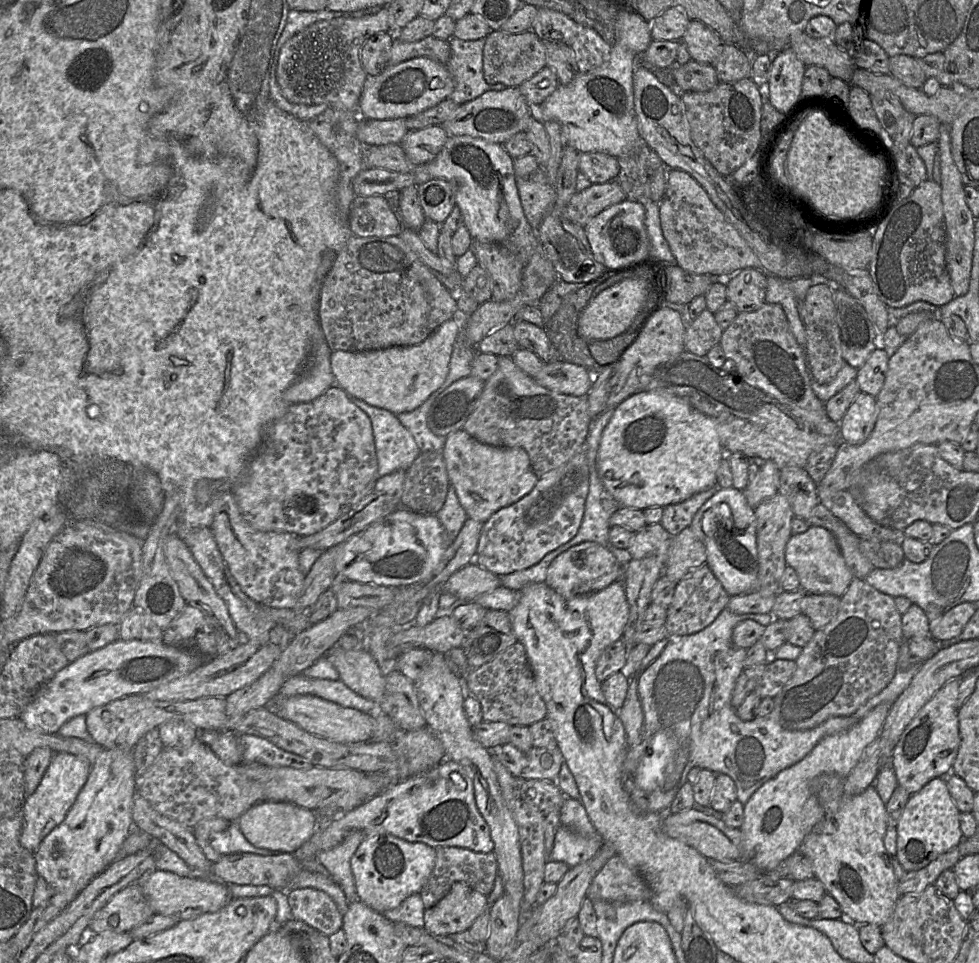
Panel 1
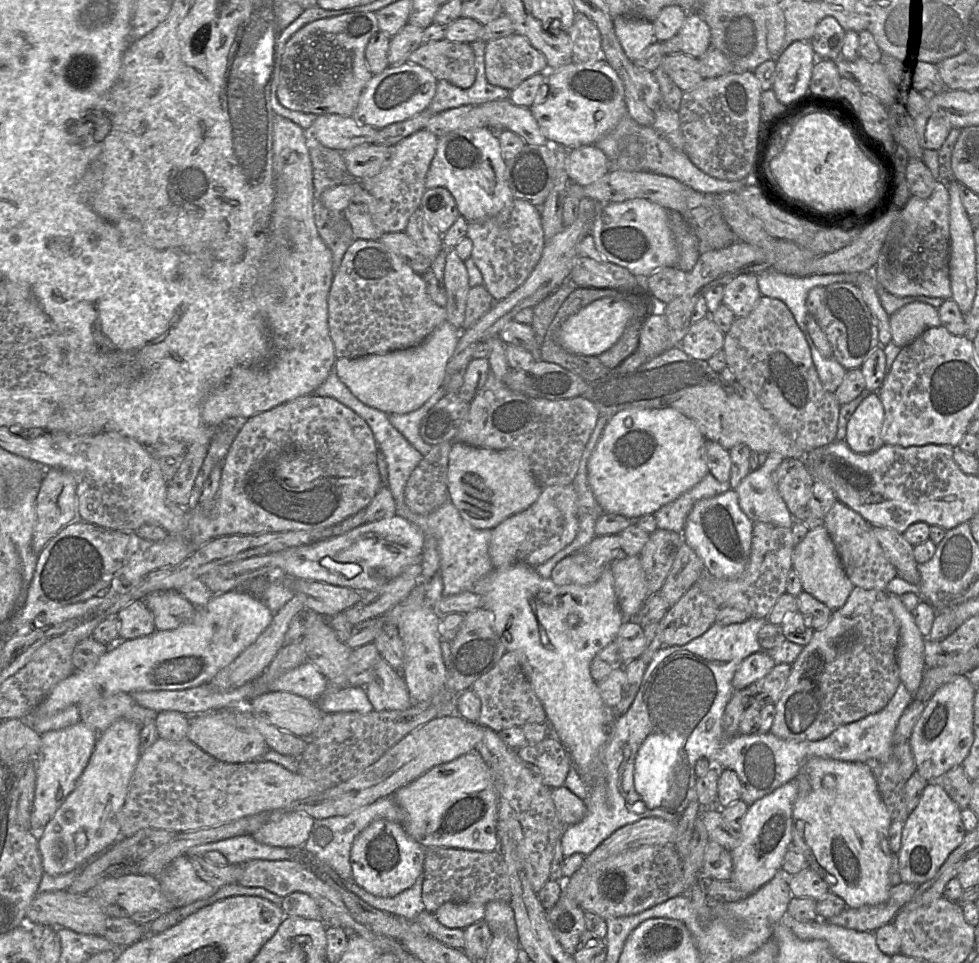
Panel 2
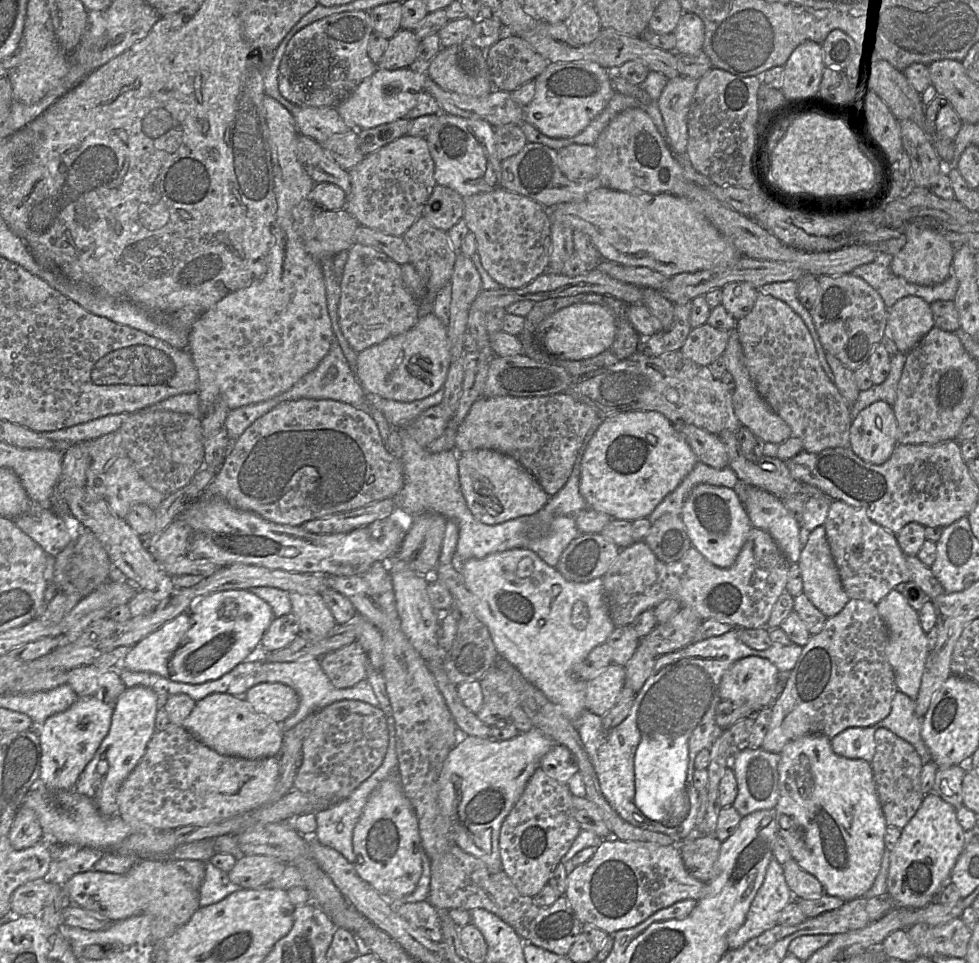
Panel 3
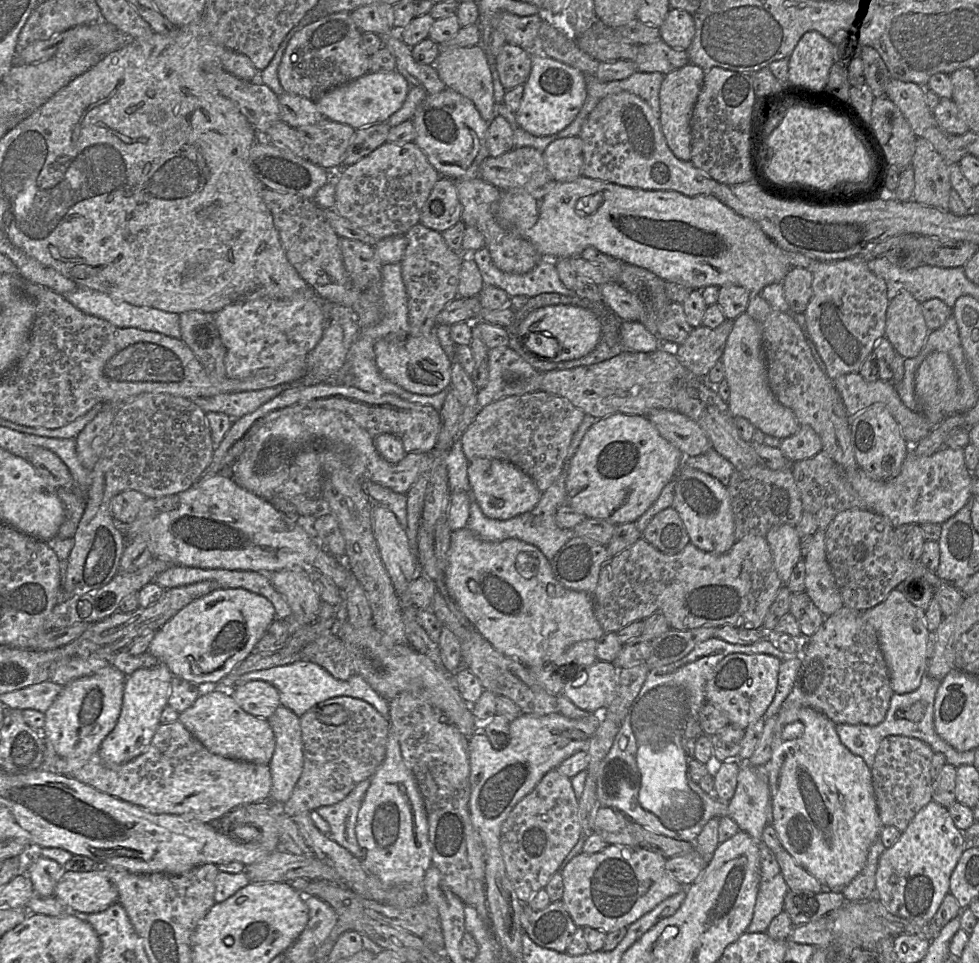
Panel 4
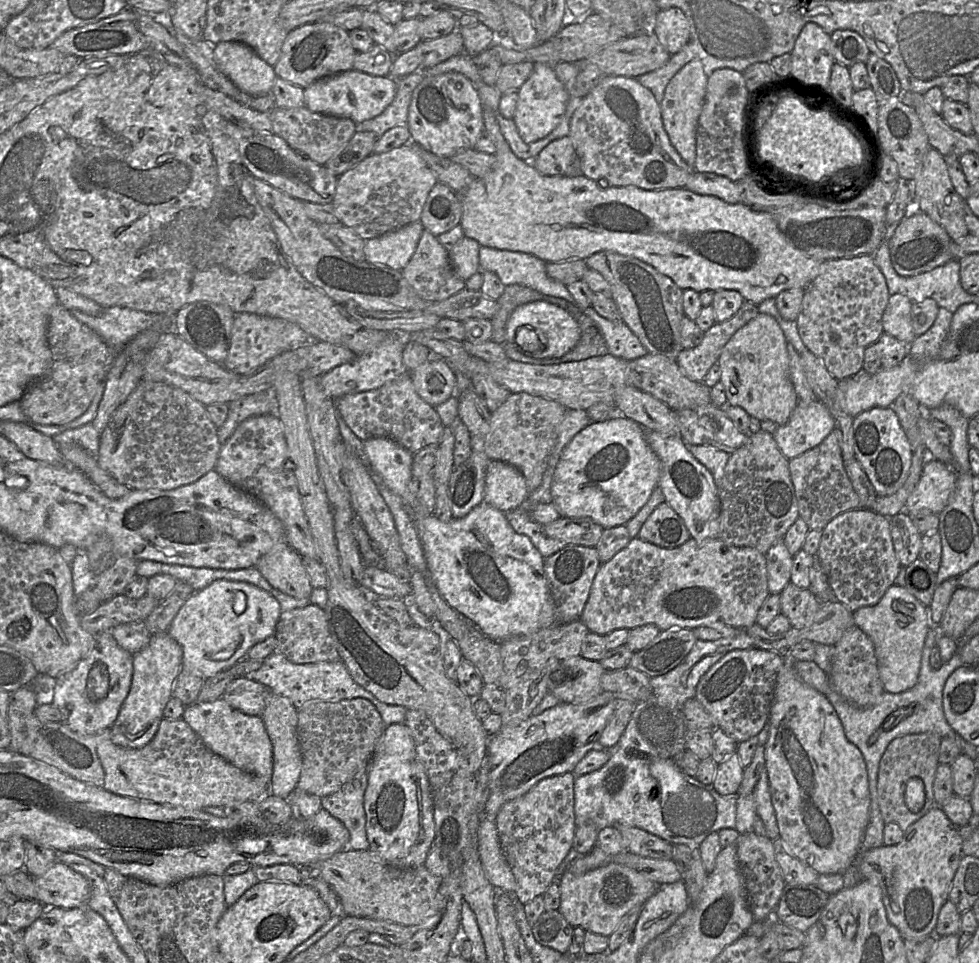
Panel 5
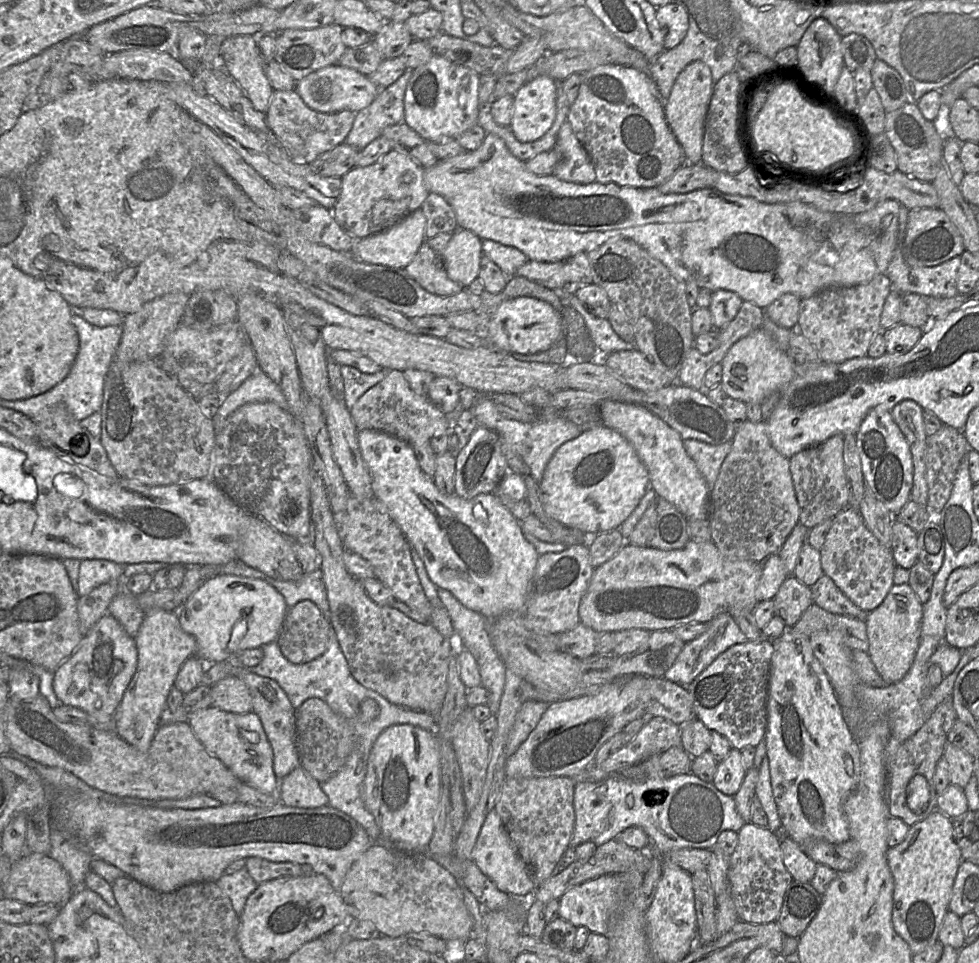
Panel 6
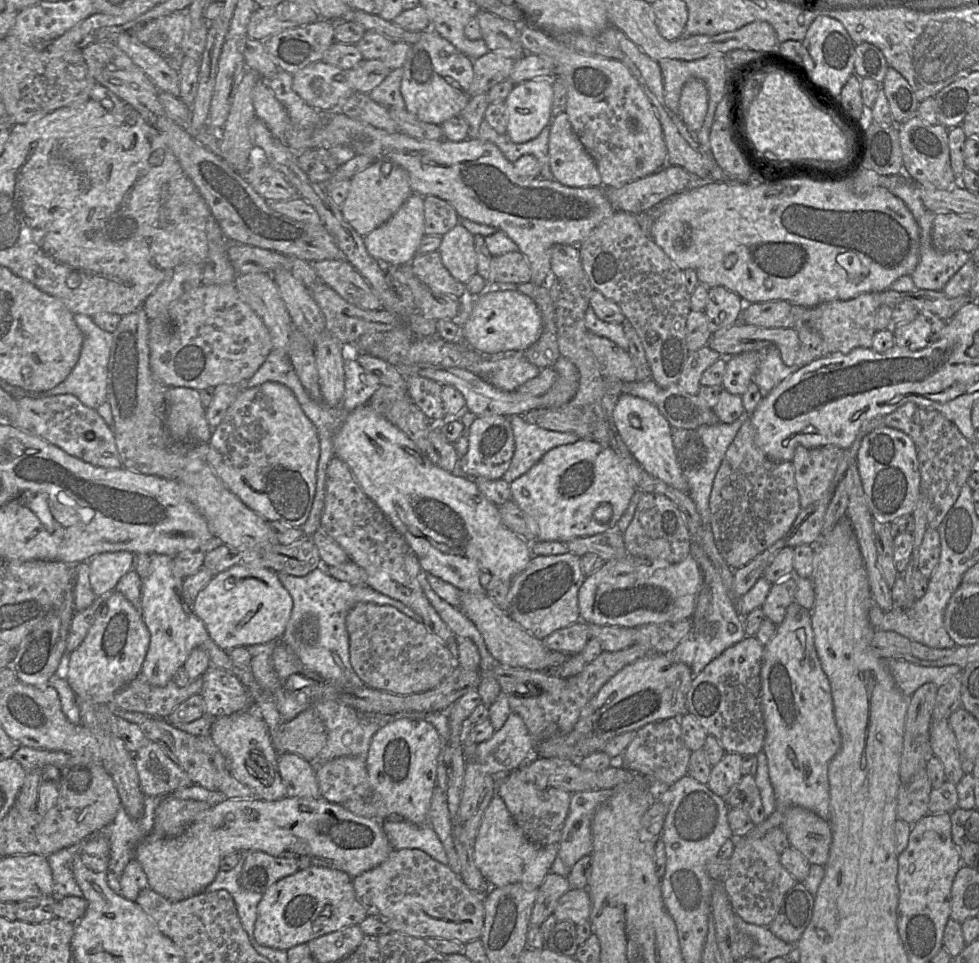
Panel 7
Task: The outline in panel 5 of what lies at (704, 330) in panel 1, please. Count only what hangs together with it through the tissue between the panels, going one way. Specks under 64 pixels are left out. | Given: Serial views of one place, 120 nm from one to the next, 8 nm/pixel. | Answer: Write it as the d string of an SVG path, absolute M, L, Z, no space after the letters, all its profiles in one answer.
M745 300L732 318L716 322L705 331L698 346L681 350L676 359L680 369L691 380L703 382L711 366L718 362L724 346L733 334L758 314L758 305Z

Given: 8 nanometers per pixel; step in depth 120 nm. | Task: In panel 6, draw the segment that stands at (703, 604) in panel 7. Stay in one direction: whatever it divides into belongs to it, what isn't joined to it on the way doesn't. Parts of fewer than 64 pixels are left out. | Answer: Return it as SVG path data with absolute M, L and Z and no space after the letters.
M723 612L707 623L706 631L683 647L663 677L682 686L689 686L720 654L748 638L733 617Z

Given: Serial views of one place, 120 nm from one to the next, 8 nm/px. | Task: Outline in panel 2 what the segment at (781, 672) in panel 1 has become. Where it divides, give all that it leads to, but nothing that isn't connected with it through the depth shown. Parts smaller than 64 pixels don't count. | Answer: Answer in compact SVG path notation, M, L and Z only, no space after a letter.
M778 663L764 678L741 690L745 708L752 706L761 709L768 704L775 705L785 689L790 671L790 664Z

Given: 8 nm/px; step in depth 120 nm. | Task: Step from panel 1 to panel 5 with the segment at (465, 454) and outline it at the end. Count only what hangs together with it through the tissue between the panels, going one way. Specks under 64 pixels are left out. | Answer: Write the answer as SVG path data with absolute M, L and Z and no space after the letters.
M490 461L485 475L484 502L506 513L518 509L530 491L523 474L513 465Z

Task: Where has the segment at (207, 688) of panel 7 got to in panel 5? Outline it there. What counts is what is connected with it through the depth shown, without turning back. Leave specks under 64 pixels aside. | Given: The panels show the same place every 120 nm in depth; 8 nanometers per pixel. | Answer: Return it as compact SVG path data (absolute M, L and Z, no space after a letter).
M237 677L228 684L222 698L241 712L261 716L269 689L262 683L248 677Z

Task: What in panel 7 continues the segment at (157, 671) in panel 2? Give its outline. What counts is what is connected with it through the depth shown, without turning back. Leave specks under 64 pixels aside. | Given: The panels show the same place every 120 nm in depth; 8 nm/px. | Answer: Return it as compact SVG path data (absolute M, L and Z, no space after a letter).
M235 565L214 576L191 604L213 642L223 651L281 638L292 611L292 598L277 574L267 568Z

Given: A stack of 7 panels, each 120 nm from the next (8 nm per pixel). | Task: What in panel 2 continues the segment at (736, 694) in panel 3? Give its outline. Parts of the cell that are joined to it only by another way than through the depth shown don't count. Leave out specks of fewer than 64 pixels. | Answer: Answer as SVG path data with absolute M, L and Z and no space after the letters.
M756 652L749 655L736 670L732 680L734 690L741 691L764 678L775 665L775 661L764 652Z

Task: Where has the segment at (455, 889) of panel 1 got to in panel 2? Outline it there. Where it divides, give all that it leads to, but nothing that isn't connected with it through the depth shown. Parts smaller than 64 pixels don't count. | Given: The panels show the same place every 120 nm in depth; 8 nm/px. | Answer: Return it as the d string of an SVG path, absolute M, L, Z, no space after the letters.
M446 902L434 912L434 915L447 928L465 929L484 919L485 904Z

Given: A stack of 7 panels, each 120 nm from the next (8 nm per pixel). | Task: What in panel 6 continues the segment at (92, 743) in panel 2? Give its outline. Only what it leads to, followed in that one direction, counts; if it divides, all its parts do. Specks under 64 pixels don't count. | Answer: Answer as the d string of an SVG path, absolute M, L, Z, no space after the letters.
M106 613L84 635L75 651L54 672L53 690L63 705L82 709L97 721L109 723L138 665L136 641Z

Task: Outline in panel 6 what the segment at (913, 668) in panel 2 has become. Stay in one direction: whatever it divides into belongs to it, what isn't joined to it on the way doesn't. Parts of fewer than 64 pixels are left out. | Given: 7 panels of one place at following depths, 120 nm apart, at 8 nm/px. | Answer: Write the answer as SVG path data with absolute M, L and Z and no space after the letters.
M908 584L893 585L882 603L865 620L869 641L868 654L886 685L901 681L910 670L920 643L923 604Z

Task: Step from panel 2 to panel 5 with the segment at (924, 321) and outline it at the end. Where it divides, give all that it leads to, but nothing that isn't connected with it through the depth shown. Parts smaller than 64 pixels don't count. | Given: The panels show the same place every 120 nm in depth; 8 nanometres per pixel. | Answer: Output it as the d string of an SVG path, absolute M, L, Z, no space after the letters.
M896 293L889 296L882 316L884 332L907 345L910 345L917 337L912 326L911 307L910 298Z

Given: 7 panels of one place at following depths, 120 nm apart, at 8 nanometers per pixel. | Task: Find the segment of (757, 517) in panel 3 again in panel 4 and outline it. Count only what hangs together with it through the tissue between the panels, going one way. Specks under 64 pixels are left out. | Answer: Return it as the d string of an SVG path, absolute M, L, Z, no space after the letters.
M781 524L773 526L766 534L777 574L786 585L793 568L802 559L800 537L795 526Z

